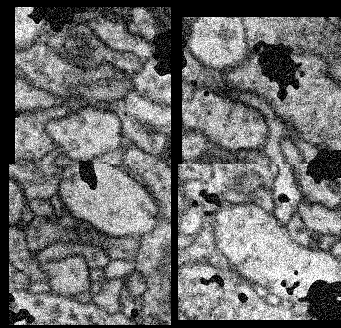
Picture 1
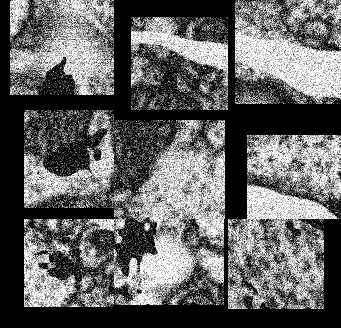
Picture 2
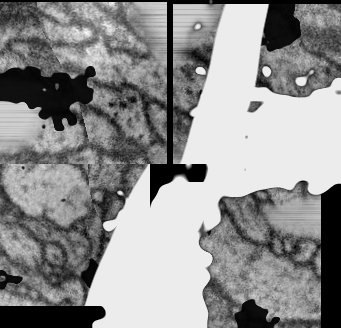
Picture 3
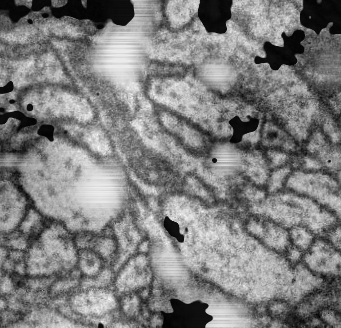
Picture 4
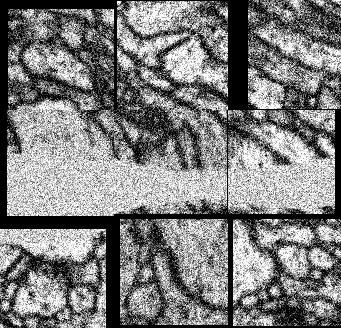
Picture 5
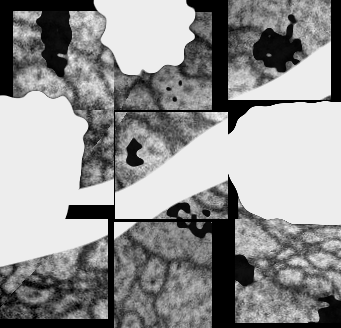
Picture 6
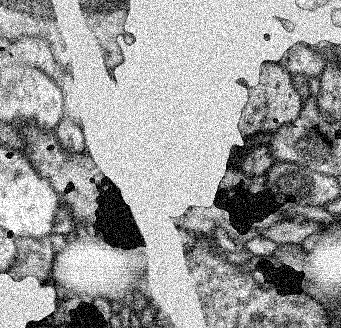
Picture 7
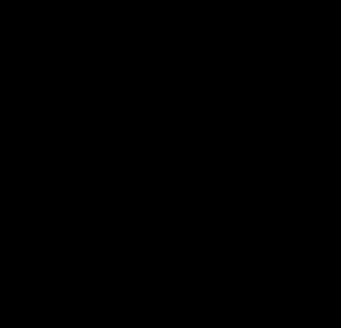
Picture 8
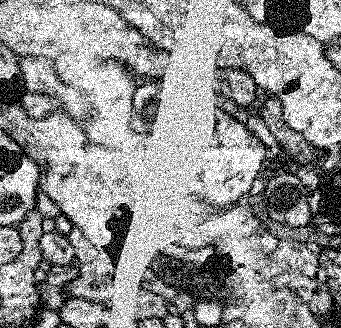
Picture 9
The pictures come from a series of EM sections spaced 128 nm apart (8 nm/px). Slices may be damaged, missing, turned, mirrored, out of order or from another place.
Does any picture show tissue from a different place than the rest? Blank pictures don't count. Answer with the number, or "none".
2

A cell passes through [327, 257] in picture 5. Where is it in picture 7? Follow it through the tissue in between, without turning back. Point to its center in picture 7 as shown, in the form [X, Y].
[287, 233]

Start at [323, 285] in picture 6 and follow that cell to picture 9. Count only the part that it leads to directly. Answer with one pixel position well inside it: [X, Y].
[289, 255]

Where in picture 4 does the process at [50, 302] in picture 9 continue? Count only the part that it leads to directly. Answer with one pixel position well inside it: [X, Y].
[53, 251]

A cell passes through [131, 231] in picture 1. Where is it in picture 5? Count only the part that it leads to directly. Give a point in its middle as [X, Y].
[53, 128]

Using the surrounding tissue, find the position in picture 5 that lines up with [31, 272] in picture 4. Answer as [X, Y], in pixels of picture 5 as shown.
[23, 307]

